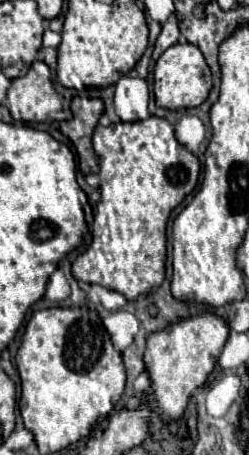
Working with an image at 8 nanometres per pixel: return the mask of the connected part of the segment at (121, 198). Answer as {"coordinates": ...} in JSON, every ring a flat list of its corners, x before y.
{"coordinates":[[157,116,133,124,97,126,93,150,101,168,99,214,94,217,89,250,73,262,73,276,87,284,117,290,127,300,135,300,165,280,167,220,173,208,195,190,201,166,197,156,175,140,173,126]]}

